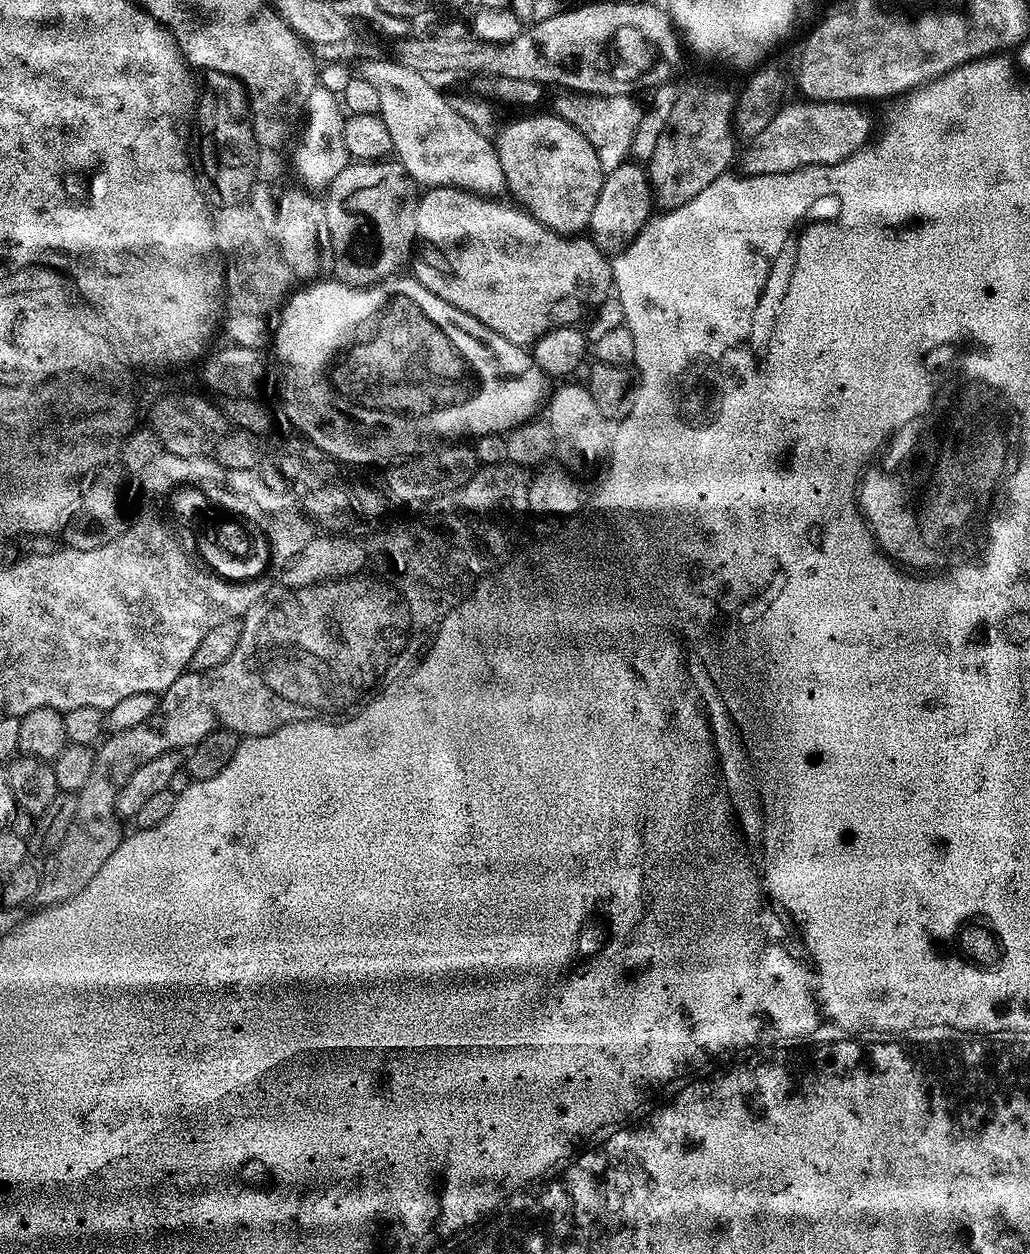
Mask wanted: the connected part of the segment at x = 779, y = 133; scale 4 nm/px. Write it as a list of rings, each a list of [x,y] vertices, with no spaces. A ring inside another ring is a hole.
[[[817,100],[785,103],[776,109],[770,124],[747,145],[744,157],[739,157],[739,171],[746,176],[765,176],[809,168],[811,164],[837,164],[850,158],[869,143],[868,118],[860,106],[852,102]]]

